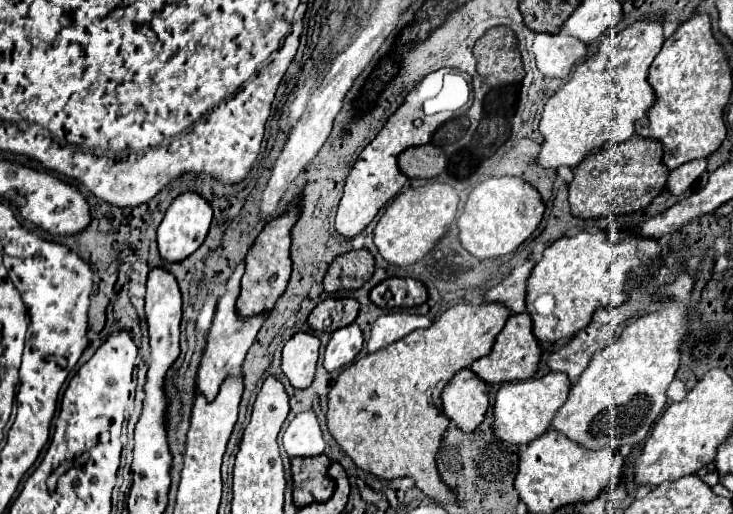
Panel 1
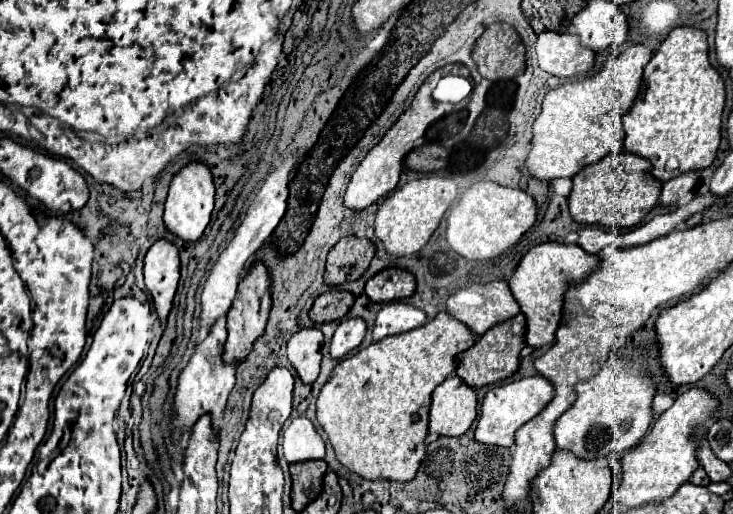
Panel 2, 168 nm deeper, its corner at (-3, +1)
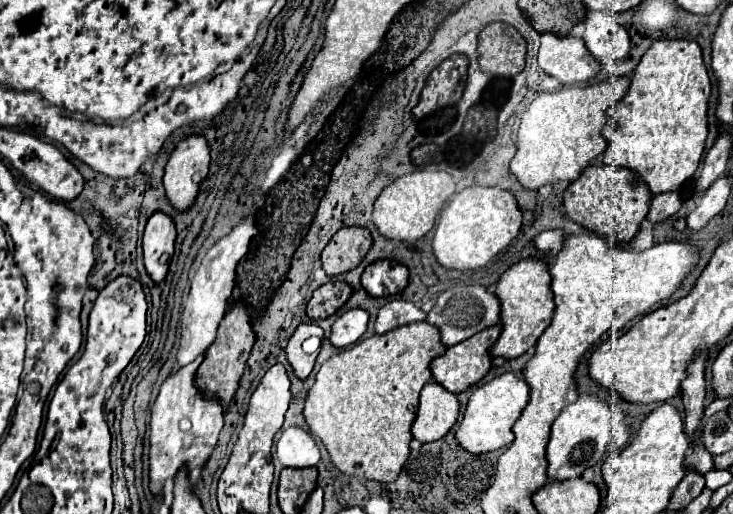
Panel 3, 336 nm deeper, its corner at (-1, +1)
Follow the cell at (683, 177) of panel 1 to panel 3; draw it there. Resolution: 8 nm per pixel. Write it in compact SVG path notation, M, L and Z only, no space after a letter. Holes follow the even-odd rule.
M664 192L652 198L650 204L650 212L648 212L648 220L650 222L664 222L666 218L670 218L672 214L676 214L680 210L682 202L678 192Z

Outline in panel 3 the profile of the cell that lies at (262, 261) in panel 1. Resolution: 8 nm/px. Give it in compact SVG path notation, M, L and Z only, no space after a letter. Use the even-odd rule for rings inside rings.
M236 304L232 306L226 316L222 318L222 324L218 328L218 336L214 340L214 344L206 350L204 354L204 360L202 364L198 366L196 370L196 378L194 378L194 384L196 388L202 392L204 398L214 398L222 404L224 410L228 410L230 406L230 400L238 388L238 380L244 372L244 364L250 356L250 350L252 350L252 344L254 344L254 332L252 332L252 326L250 326L250 314L246 312L246 306L244 304Z

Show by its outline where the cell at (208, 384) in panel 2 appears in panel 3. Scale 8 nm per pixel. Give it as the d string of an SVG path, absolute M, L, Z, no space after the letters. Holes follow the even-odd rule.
M198 356L194 364L172 374L162 384L150 410L150 492L154 498L162 496L164 482L176 478L180 468L186 468L188 474L196 468L204 468L224 426L224 410L218 400L206 400L194 386L198 362L202 362L202 356Z

